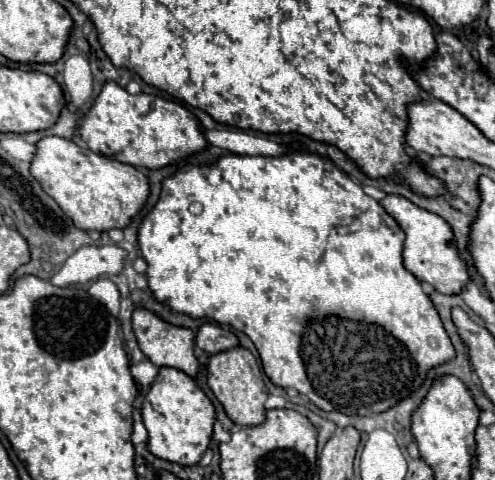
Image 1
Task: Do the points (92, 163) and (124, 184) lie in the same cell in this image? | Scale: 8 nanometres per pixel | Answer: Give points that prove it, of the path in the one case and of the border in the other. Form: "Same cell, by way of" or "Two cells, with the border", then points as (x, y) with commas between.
Same cell, by way of (107, 174)

